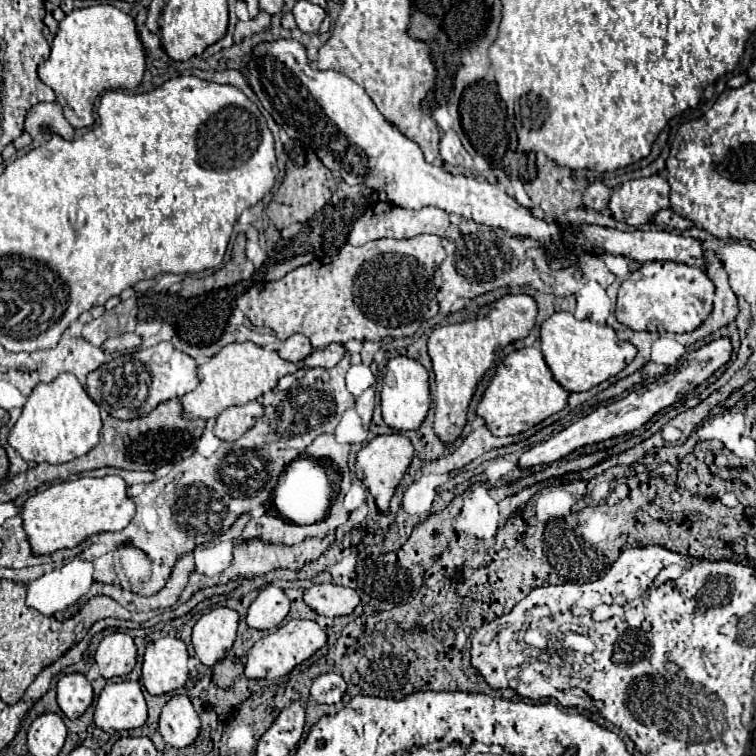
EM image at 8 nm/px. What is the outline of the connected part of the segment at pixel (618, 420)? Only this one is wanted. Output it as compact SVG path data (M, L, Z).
M719 337L719 339L713 339L709 341L707 345L703 345L701 349L697 351L691 351L689 357L685 359L685 365L679 367L679 371L669 371L665 375L661 375L659 379L655 379L653 383L649 385L639 385L637 389L633 389L627 397L619 399L619 401L613 401L609 405L603 405L603 407L597 407L595 411L591 411L589 415L585 415L583 419L575 421L573 425L569 425L567 429L559 431L557 435L553 435L551 439L531 447L529 451L525 451L519 459L519 467L535 467L535 465L543 465L543 463L553 463L553 461L559 461L561 457L569 455L571 451L583 447L583 445L589 445L589 443L599 443L599 441L605 441L605 439L611 439L611 437L617 437L617 435L625 435L625 433L631 433L639 427L643 427L655 413L659 413L661 409L673 405L675 401L679 401L683 395L691 393L699 383L703 383L713 371L717 371L719 367L723 367L731 357L731 341L727 337Z

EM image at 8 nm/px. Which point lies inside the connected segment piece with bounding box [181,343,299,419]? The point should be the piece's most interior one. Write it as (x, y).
(241, 372)

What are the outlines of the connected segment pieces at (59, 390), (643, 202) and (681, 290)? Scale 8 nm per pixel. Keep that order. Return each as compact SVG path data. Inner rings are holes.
M63 373L53 383L39 383L17 423L11 427L7 435L7 443L25 459L27 463L67 463L73 461L87 451L91 451L99 443L101 431L101 415L99 407L89 399L83 385L77 381L75 375Z
M659 175L633 179L611 189L609 211L627 225L649 223L651 217L669 207L669 183Z
M653 261L643 263L629 279L619 287L615 317L631 331L667 331L689 333L697 329L713 307L713 283L703 269L695 269L683 263Z

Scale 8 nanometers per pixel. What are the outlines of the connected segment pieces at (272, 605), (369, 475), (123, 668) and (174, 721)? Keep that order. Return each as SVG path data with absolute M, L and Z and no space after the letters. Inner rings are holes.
M267 585L259 591L257 599L247 611L247 625L253 629L275 629L289 613L289 599L277 585Z
M401 433L377 435L367 445L363 445L359 449L357 461L355 461L355 467L357 467L355 475L363 481L363 485L367 485L367 489L375 497L375 503L377 503L379 511L387 511L389 509L389 501L391 501L391 497L395 493L395 487L399 485L403 473L407 471L407 467L411 463L411 457L413 457L413 445Z
M111 633L103 637L95 651L95 663L105 679L127 675L137 661L137 649L133 637L127 633Z
M173 695L159 717L159 731L167 745L183 749L199 735L199 715L195 713L187 695Z

